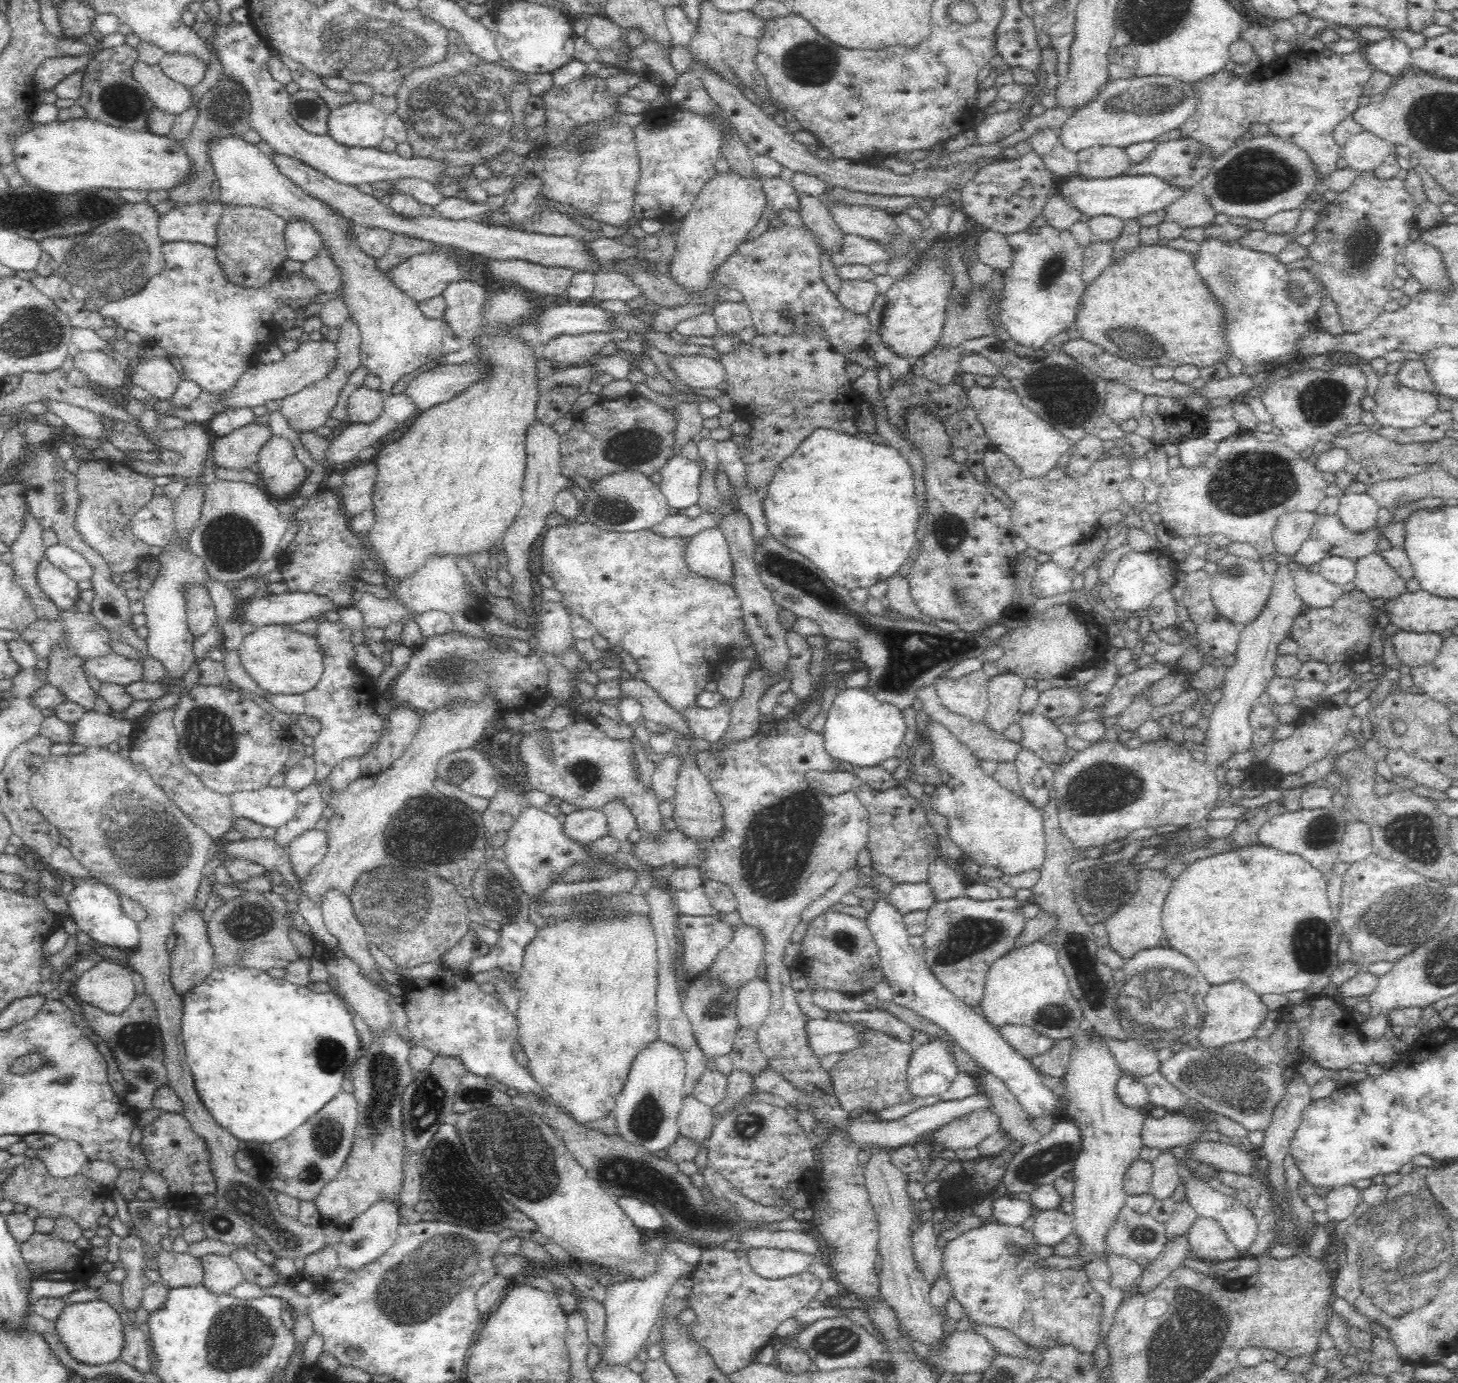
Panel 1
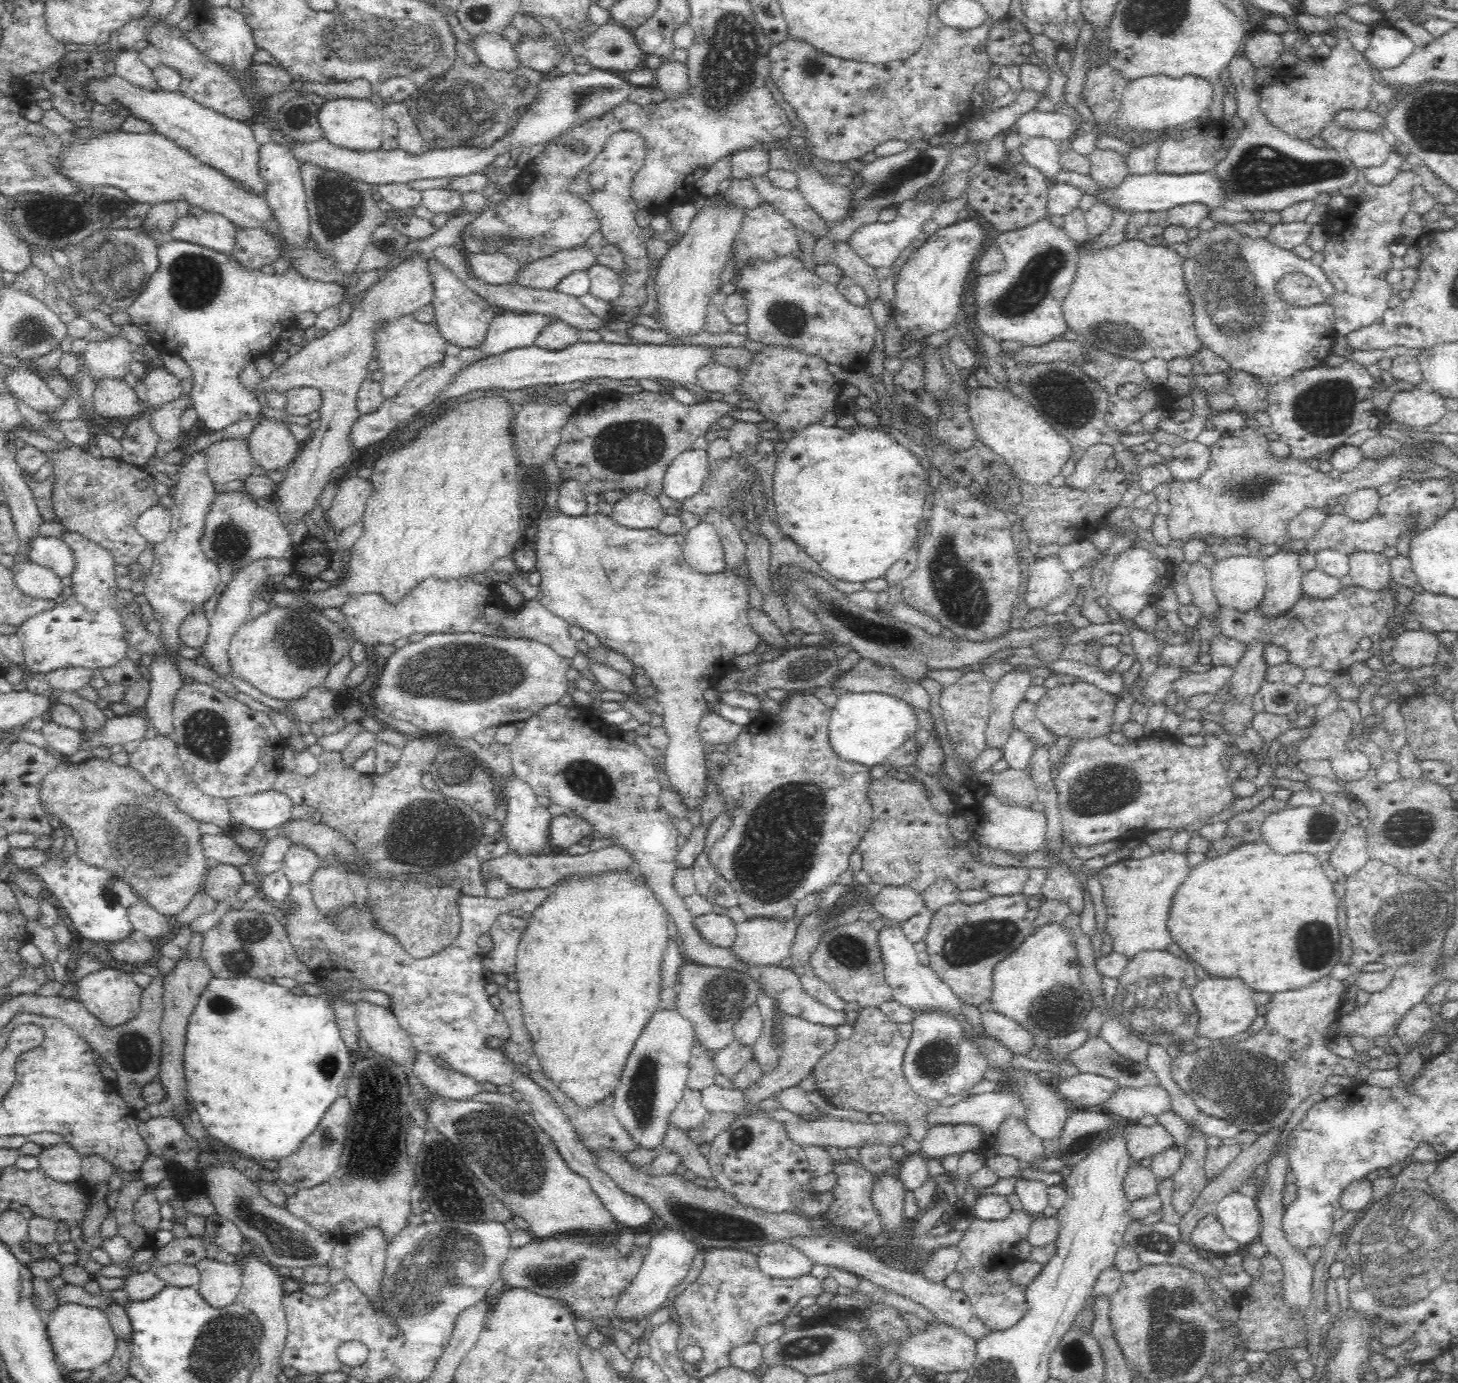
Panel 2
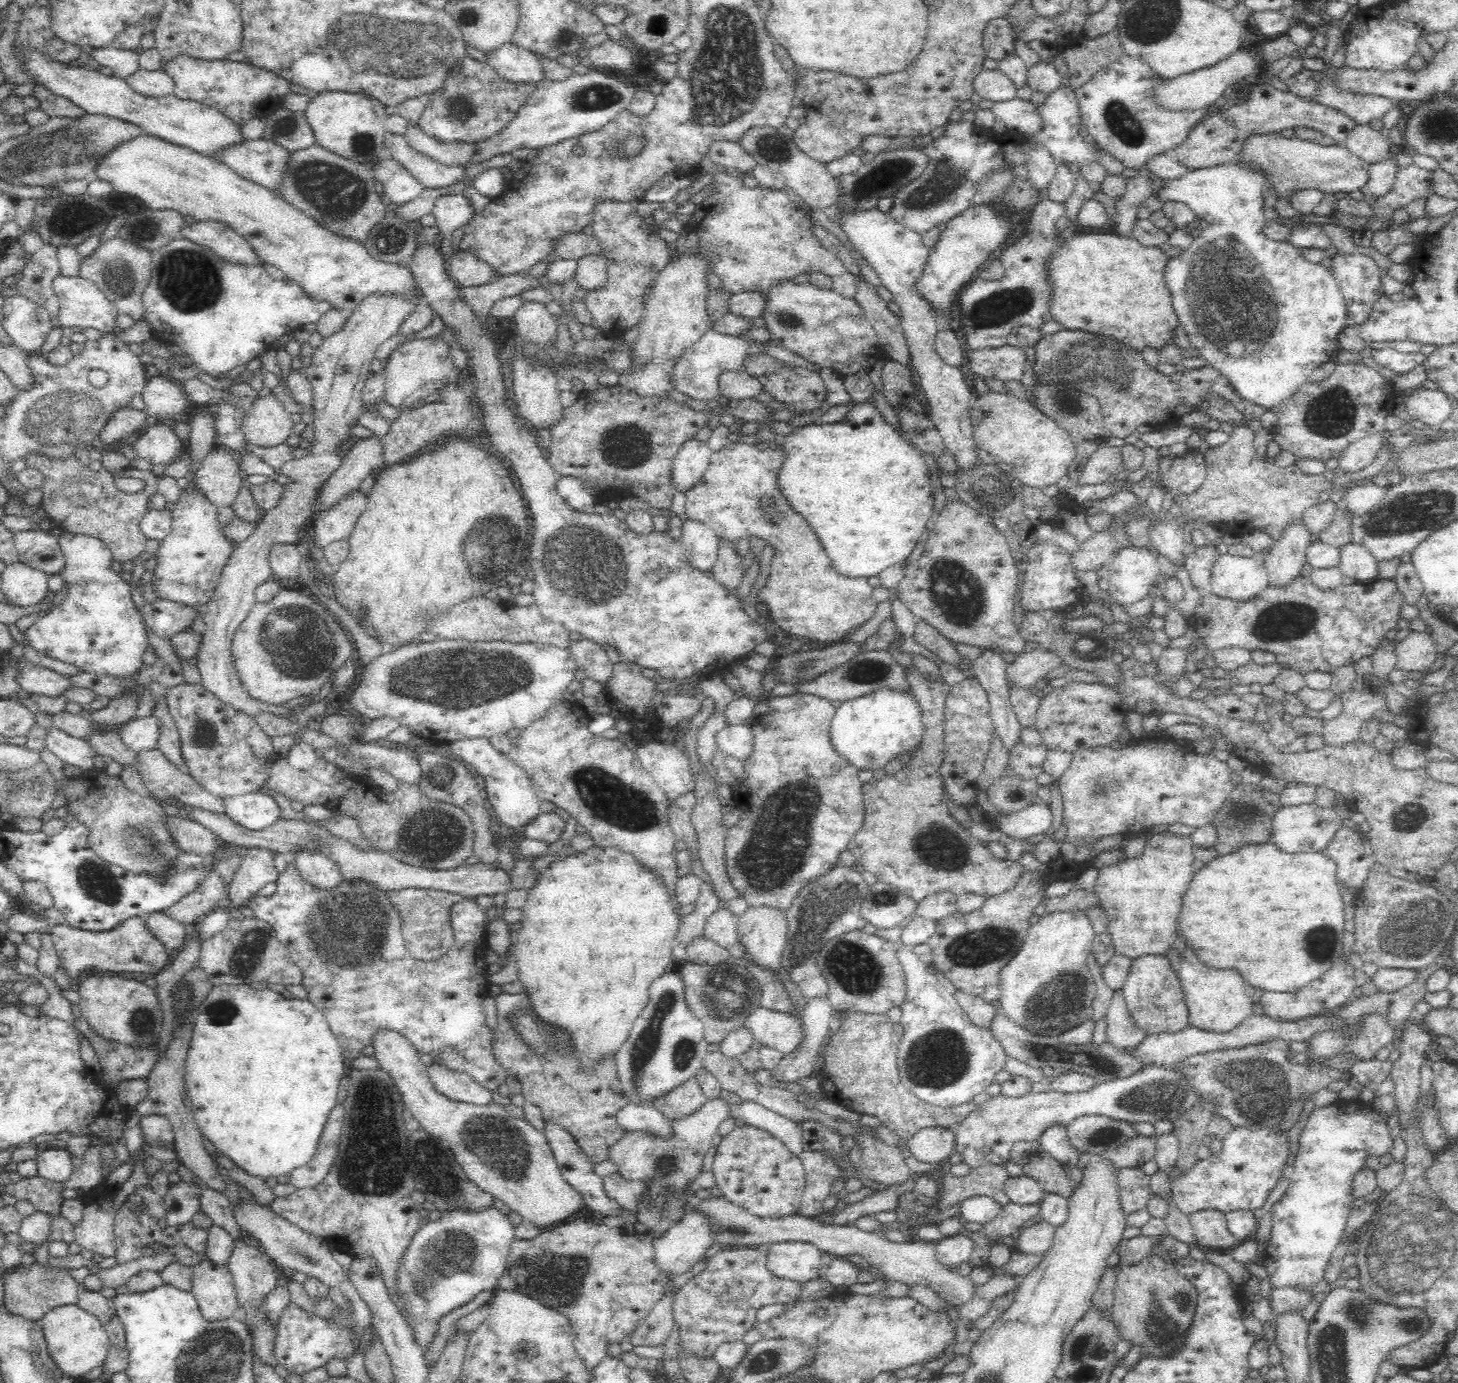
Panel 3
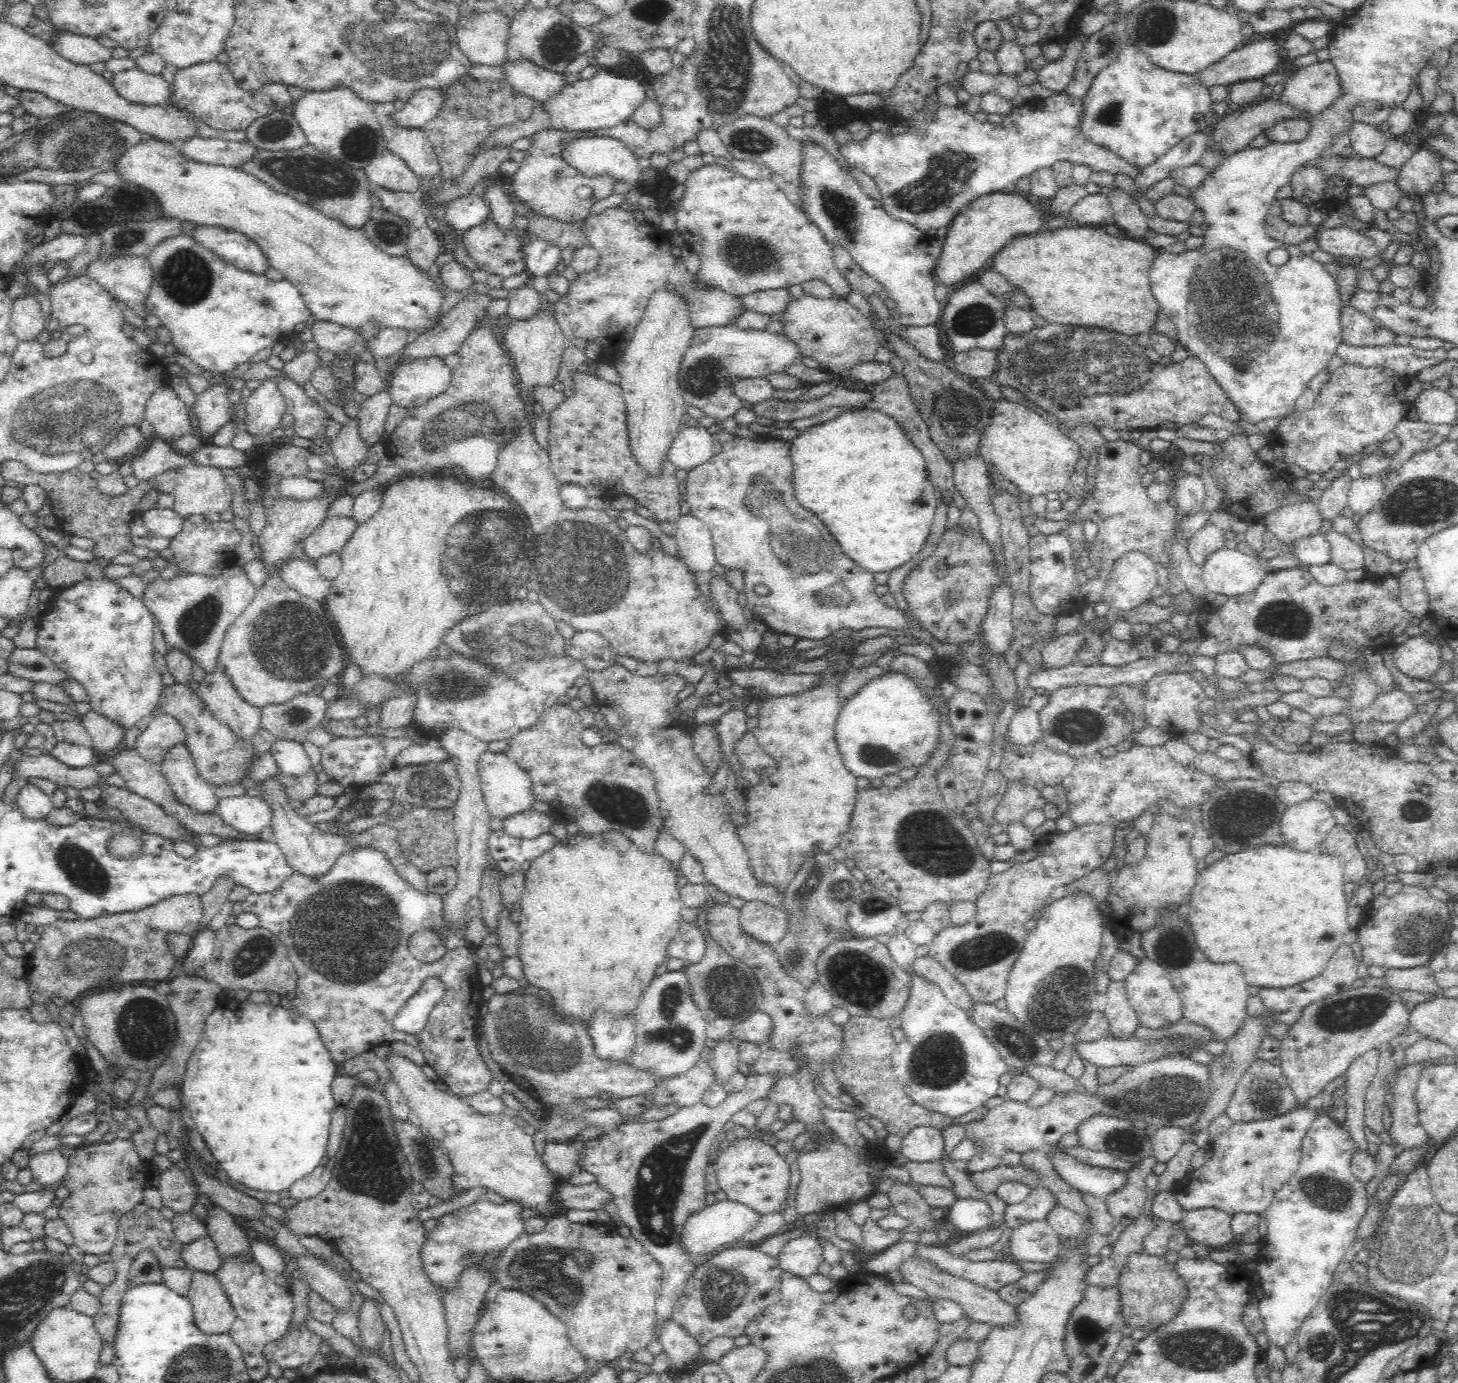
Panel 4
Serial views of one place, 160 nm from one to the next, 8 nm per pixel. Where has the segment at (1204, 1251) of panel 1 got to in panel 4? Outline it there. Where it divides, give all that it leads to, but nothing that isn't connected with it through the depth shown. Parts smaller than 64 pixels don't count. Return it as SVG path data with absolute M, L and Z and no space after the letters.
M1220 1209L1184 1211L1181 1221L1188 1236L1194 1242L1204 1244L1209 1249L1239 1239L1231 1227L1231 1215Z

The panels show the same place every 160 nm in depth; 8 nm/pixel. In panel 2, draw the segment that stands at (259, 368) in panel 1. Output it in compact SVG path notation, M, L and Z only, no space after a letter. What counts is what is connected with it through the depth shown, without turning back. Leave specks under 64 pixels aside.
M427 255L416 256L410 260L404 260L397 268L389 272L387 276L380 279L377 283L370 287L366 294L362 305L352 311L348 321L339 325L336 329L327 331L327 334L321 338L311 337L306 346L292 356L288 355L284 364L274 367L274 370L268 376L259 375L259 381L251 388L251 393L254 396L262 394L284 394L288 390L304 387L314 387L322 391L324 402L320 406L320 426L303 444L298 454L298 458L292 464L292 468L285 473L284 480L280 482L275 491L278 500L278 514L283 518L285 526L291 532L291 541L294 545L300 544L304 538L308 536L308 528L303 520L305 515L312 513L312 510L317 506L317 501L322 494L328 482L331 482L334 477L332 472L342 466L346 460L354 457L354 452L350 445L350 429L354 421L359 418L360 414L356 410L357 394L361 382L369 378L368 363L372 360L373 345L373 328L378 321L387 321L399 317L400 315L413 314L421 306L433 302L435 294L434 281L432 281L432 270L430 270L430 261Z

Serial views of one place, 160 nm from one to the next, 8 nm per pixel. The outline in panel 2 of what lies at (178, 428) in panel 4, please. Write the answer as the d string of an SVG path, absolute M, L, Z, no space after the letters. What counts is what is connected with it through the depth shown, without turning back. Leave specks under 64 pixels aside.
M166 367L150 368L142 377L146 388L146 405L157 407L182 394L180 380Z

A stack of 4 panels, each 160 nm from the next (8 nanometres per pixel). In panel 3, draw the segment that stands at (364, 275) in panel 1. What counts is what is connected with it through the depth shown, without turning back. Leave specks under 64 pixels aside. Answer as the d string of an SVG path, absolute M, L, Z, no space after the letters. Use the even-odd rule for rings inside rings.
M33 53L31 60L24 62L22 66L24 71L28 71L34 85L45 84L55 94L70 98L74 104L80 106L88 114L103 114L133 122L146 135L163 138L167 142L184 146L204 157L219 161L223 158L225 151L230 151L247 142L242 136L241 125L236 124L222 111L203 102L177 98L174 94L160 97L141 94L133 90L126 79L113 75L104 76L96 69L96 66L84 68L75 63L56 63L37 53ZM440 335L429 338L406 338L400 342L382 370L385 380L384 400L394 408L410 406L434 392L443 390L445 382L457 371L450 358L450 345Z

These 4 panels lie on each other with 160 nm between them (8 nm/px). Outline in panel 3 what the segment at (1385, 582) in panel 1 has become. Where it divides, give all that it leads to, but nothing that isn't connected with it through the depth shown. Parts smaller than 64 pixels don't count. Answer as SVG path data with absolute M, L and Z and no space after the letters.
M1349 543L1341 548L1339 569L1343 577L1350 577L1356 583L1374 583L1379 579L1378 562L1365 547Z

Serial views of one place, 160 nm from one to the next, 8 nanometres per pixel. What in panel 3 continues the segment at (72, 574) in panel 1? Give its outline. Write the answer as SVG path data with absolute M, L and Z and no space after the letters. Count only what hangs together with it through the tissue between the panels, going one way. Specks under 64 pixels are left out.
M57 530L15 532L15 544L19 553L19 562L31 568L42 570L48 575L61 574L65 568Z

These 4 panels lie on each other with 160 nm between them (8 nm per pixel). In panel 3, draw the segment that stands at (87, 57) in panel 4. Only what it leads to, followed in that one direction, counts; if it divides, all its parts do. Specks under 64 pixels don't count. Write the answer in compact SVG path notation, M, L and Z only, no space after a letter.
M109 47L102 49L88 48L90 57L96 67L109 67L113 76L122 79L134 77L140 68L140 54L134 50L119 50Z

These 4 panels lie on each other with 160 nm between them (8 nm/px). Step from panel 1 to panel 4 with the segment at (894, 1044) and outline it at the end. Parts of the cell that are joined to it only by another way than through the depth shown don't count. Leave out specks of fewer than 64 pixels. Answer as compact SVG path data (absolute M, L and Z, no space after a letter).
M870 1015L851 1016L842 1026L842 1046L836 1052L836 1058L829 1062L841 1088L854 1098L855 1105L862 1107L871 1117L882 1119L883 1134L894 1134L898 1138L904 1138L918 1126L934 1127L942 1131L950 1126L968 1125L984 1118L987 1112L985 1106L978 1106L968 1114L953 1118L914 1102L898 1084L891 1067L891 1055L898 1044L892 1032L888 1019L880 1020Z

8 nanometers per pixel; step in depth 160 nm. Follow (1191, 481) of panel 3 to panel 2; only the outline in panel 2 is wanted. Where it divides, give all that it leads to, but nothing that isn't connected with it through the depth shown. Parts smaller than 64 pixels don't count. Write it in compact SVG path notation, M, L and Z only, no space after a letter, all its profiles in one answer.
M1197 439L1178 441L1178 445L1173 448L1171 460L1167 462L1168 478L1198 478L1209 467L1211 457L1210 447L1198 442Z

